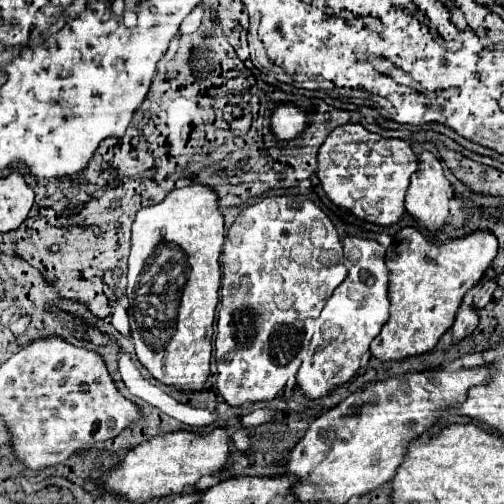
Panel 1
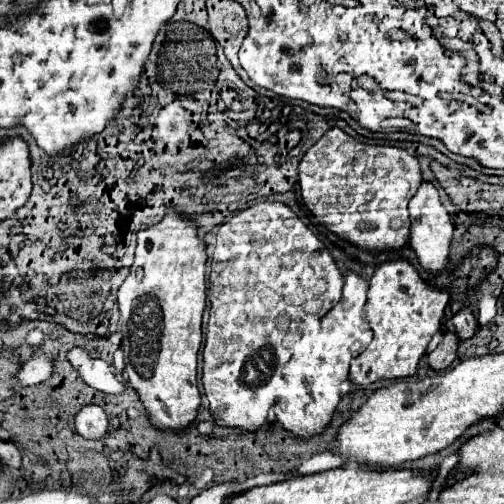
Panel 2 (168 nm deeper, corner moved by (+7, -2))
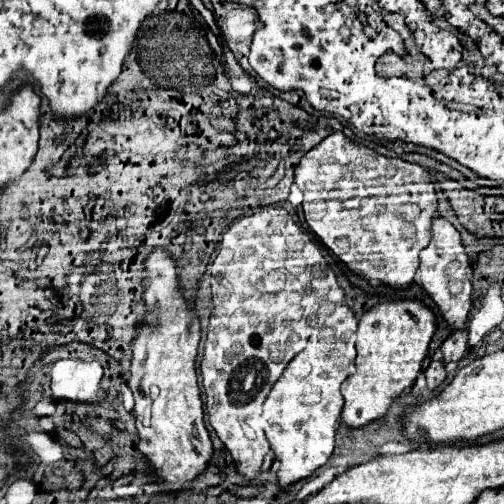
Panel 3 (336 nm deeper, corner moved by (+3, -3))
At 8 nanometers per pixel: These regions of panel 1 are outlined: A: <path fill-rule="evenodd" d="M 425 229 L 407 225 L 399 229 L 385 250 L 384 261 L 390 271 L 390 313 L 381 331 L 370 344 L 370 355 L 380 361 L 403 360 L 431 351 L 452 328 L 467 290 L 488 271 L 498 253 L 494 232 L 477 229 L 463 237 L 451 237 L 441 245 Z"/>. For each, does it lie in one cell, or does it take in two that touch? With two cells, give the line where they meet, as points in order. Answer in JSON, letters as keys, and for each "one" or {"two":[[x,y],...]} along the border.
{"A":"one"}

